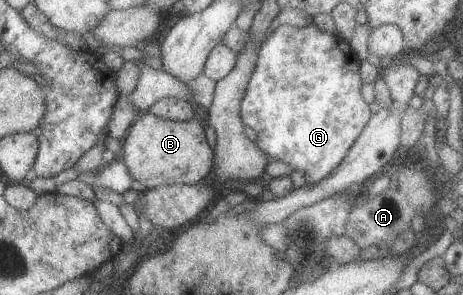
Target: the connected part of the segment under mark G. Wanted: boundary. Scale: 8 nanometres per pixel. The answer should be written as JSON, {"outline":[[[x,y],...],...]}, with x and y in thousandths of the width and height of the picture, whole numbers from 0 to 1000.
{"outline":[[[678,75],[648,95],[600,88],[566,149],[555,231],[523,346],[525,414],[555,447],[553,481],[568,515],[629,556],[637,576],[654,576],[663,620],[685,624],[756,522],[758,498],[801,407],[797,346],[780,319],[780,271],[780,203],[732,115],[689,102]]]}

